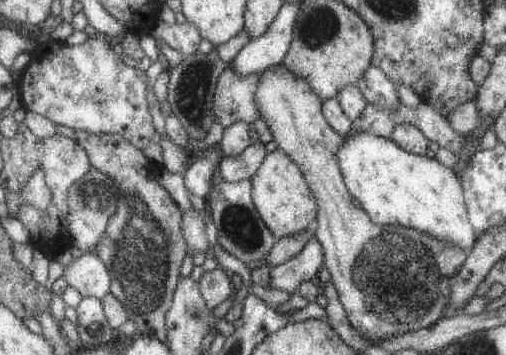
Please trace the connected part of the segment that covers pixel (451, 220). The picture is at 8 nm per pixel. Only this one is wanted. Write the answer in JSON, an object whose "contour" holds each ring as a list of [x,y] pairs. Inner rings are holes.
{"contour":[[[354,132],[354,136],[351,133],[345,139],[344,146],[337,152],[338,164],[341,165],[342,176],[345,176],[346,188],[349,188],[361,207],[369,213],[371,221],[386,226],[401,225],[404,228],[415,228],[418,232],[428,232],[430,236],[451,241],[467,251],[477,242],[480,233],[469,219],[461,177],[454,169],[444,166],[436,157],[431,159],[426,155],[406,152],[406,149],[390,138],[374,136],[370,132]]]}

